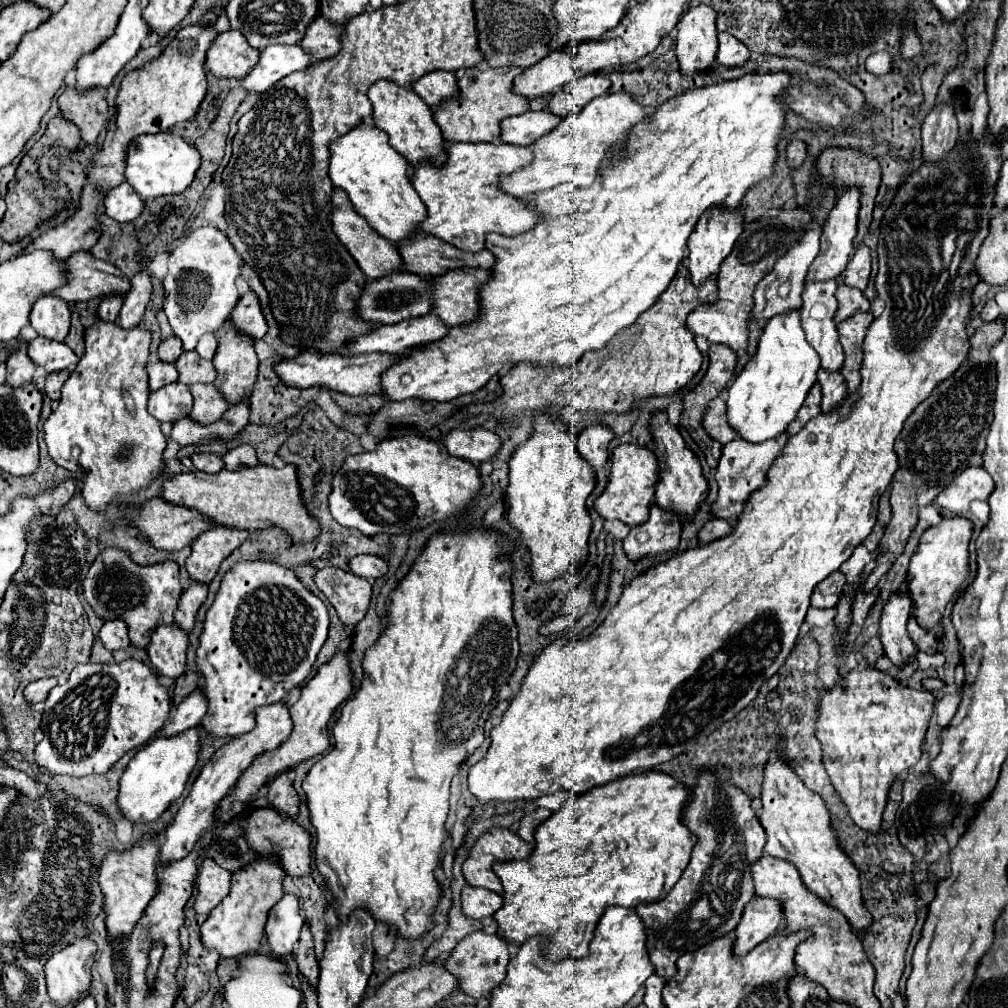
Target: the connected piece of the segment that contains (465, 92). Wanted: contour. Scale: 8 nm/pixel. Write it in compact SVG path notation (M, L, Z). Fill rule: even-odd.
M488 68L478 72L476 76L468 76L468 72L458 80L460 98L442 104L434 112L436 124L442 128L444 140L450 142L498 142L500 140L500 122L512 114L526 112L530 108L530 100L526 96L518 96L512 92L512 80L522 74L520 68Z

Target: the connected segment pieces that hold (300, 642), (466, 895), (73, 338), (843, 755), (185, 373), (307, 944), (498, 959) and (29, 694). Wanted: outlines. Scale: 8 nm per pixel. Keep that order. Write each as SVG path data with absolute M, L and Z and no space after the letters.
M270 560L240 562L232 566L210 606L204 622L204 632L196 652L196 662L204 674L204 694L208 698L208 712L200 726L214 736L240 736L256 726L254 712L260 706L280 702L292 688L304 682L310 668L328 636L328 608L326 604L302 586L290 568Z
M464 886L462 888L462 912L472 920L484 920L494 916L494 912L502 906L502 896L490 892L486 888Z
M72 312L72 328L70 328L70 334L66 338L66 344L70 348L74 348L74 352L78 356L84 354L84 326L80 322L80 314L76 314L76 312Z
M860 662L854 670L848 672L846 678L834 684L820 698L820 720L816 726L816 736L822 742L824 766L832 780L832 786L836 788L836 794L848 806L850 818L862 830L880 830L890 788L898 780L898 770L908 770L922 758L922 744L932 718L934 700L936 698L932 696L932 692L904 688L894 678L868 666L866 662Z
M194 350L192 352L184 352L176 360L176 368L180 370L178 382L186 384L186 386L198 384L198 382L210 384L216 378L216 368L212 366L212 362L210 360L202 360L198 356L198 352L194 352Z
M304 924L302 932L300 932L300 946L298 946L296 962L298 962L298 968L302 970L302 974L308 978L308 982L312 986L316 986L320 968L318 968L318 960L314 954L314 942L312 942L312 932L310 932L308 924Z
M478 930L478 932L472 932L470 936L466 936L454 948L454 952L446 960L446 964L448 964L446 968L450 972L454 972L454 976L460 978L460 988L466 994L470 994L474 998L488 998L492 988L496 988L504 980L508 960L510 960L508 942L498 934L486 934L484 930Z
M42 678L24 688L24 700L26 702L44 702L50 694L50 690L58 684L56 678Z

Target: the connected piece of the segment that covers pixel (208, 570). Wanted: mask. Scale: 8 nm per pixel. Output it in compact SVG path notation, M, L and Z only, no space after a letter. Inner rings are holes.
M216 526L192 542L192 554L186 560L186 570L192 582L210 584L222 560L248 538L248 530Z

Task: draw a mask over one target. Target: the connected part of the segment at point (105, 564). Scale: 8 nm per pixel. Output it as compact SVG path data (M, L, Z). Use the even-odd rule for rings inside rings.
M106 548L90 566L84 578L84 596L100 618L122 618L128 624L132 646L146 648L156 628L174 624L174 612L180 602L180 576L178 564L168 560L154 566L134 564L126 552Z

